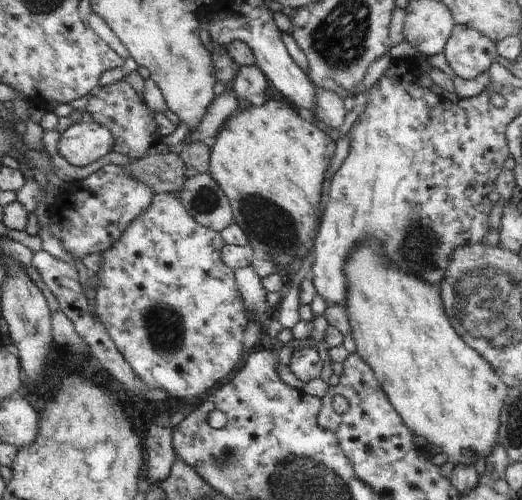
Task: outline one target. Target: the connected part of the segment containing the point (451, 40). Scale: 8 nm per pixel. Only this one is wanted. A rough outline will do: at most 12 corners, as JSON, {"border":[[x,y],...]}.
{"border":[[455,24],[442,52],[462,79],[498,57],[494,42]]}

